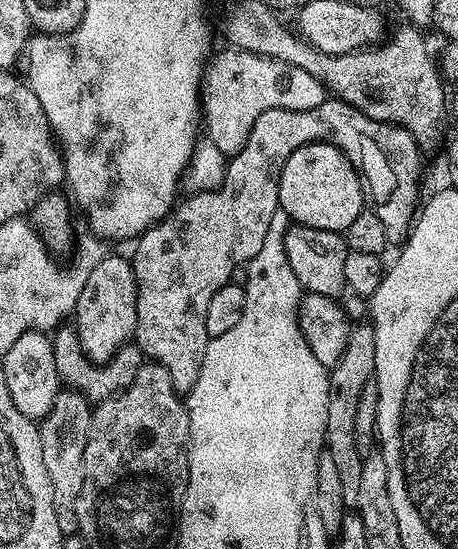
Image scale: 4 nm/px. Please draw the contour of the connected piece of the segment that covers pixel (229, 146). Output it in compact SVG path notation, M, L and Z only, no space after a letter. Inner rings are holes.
M226 49L219 55L216 53L204 65L199 88L202 129L207 129L204 130L205 137L213 140L223 154L234 156L245 148L245 140L249 140L253 124L257 124L257 119L264 112L273 112L273 108L308 110L321 104L319 90L323 86L309 76L309 72L301 72L301 68L293 68L291 64L261 57L248 50Z

